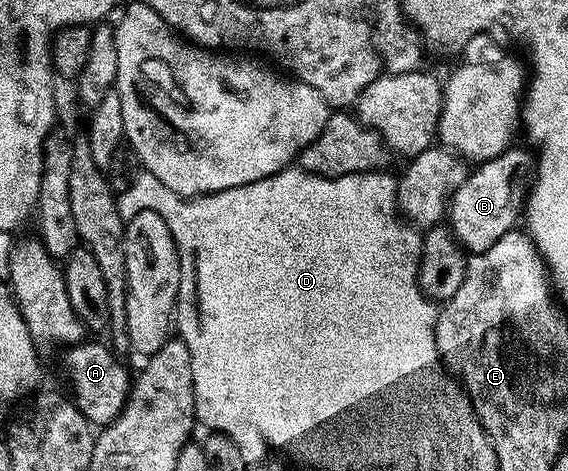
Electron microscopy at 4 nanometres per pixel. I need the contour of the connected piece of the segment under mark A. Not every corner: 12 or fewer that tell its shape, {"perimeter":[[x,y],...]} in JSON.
{"perimeter":[[106,342],[66,348],[70,394],[102,429],[123,411],[133,375]]}

